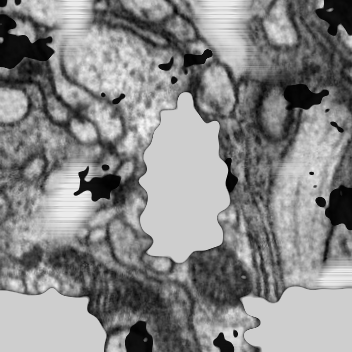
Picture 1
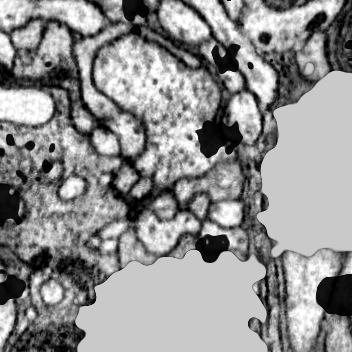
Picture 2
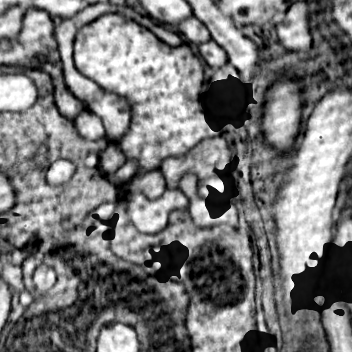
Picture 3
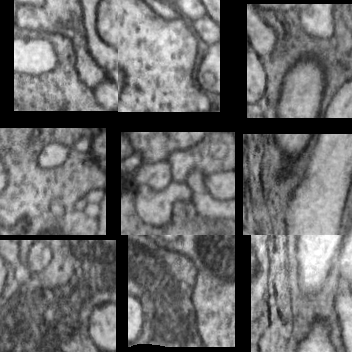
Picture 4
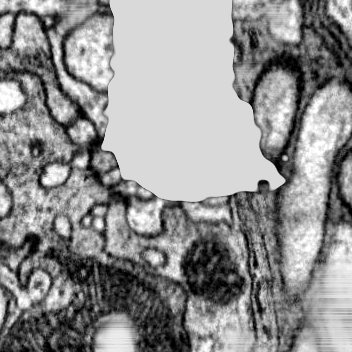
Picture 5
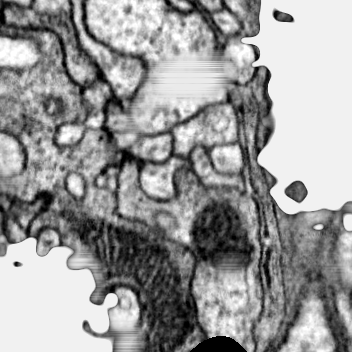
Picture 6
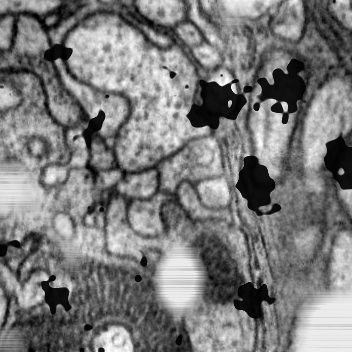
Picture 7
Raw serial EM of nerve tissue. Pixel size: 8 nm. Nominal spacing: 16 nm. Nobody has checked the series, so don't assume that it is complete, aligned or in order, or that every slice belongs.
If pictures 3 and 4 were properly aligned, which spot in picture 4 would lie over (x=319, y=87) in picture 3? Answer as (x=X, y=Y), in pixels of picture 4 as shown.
(x=338, y=76)

